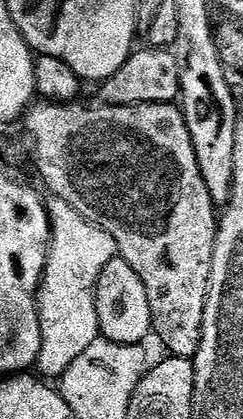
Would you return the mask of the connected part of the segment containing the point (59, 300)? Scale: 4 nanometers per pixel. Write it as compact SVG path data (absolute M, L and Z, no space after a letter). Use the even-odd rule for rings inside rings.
M48 196L45 204L47 217L51 220L51 244L47 250L43 280L39 282L37 304L41 351L34 368L40 378L60 379L89 345L101 337L95 288L104 267L116 260L117 250L113 235L86 221L77 211L73 211L73 207L69 207L69 203L65 203L65 199Z

